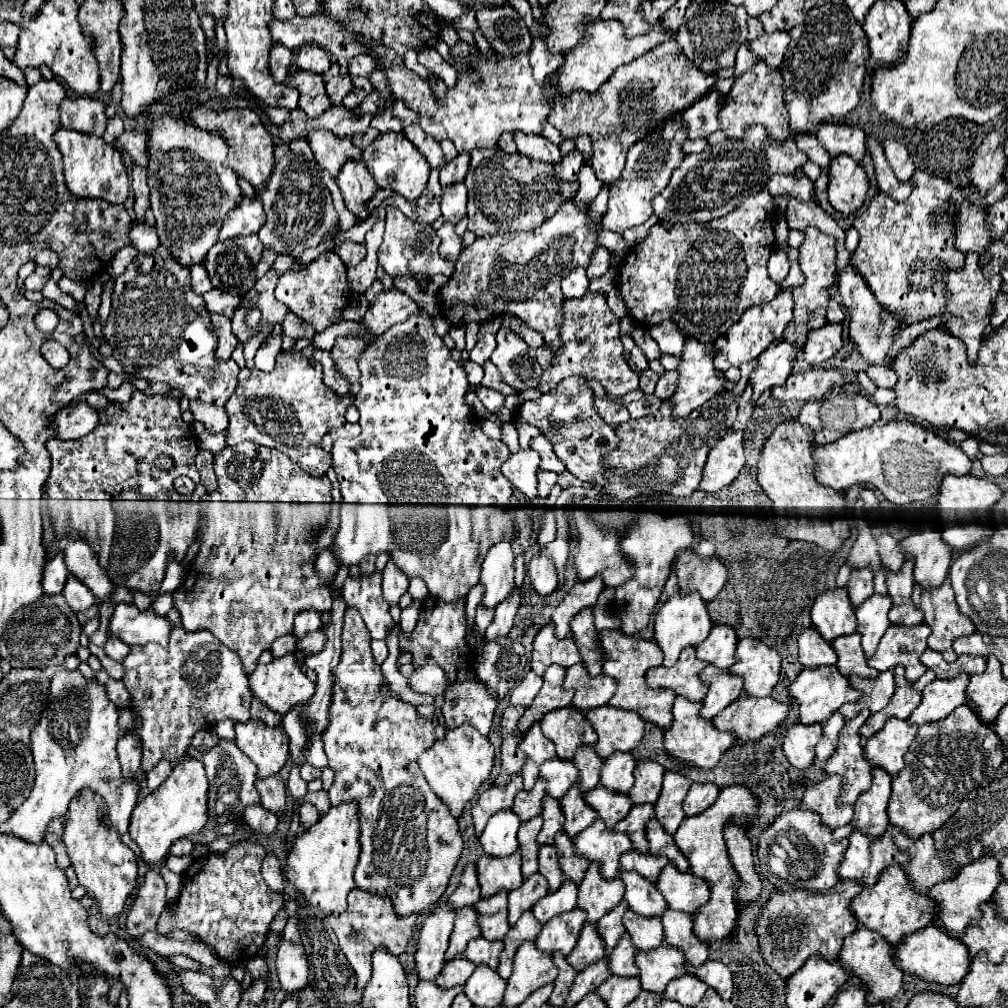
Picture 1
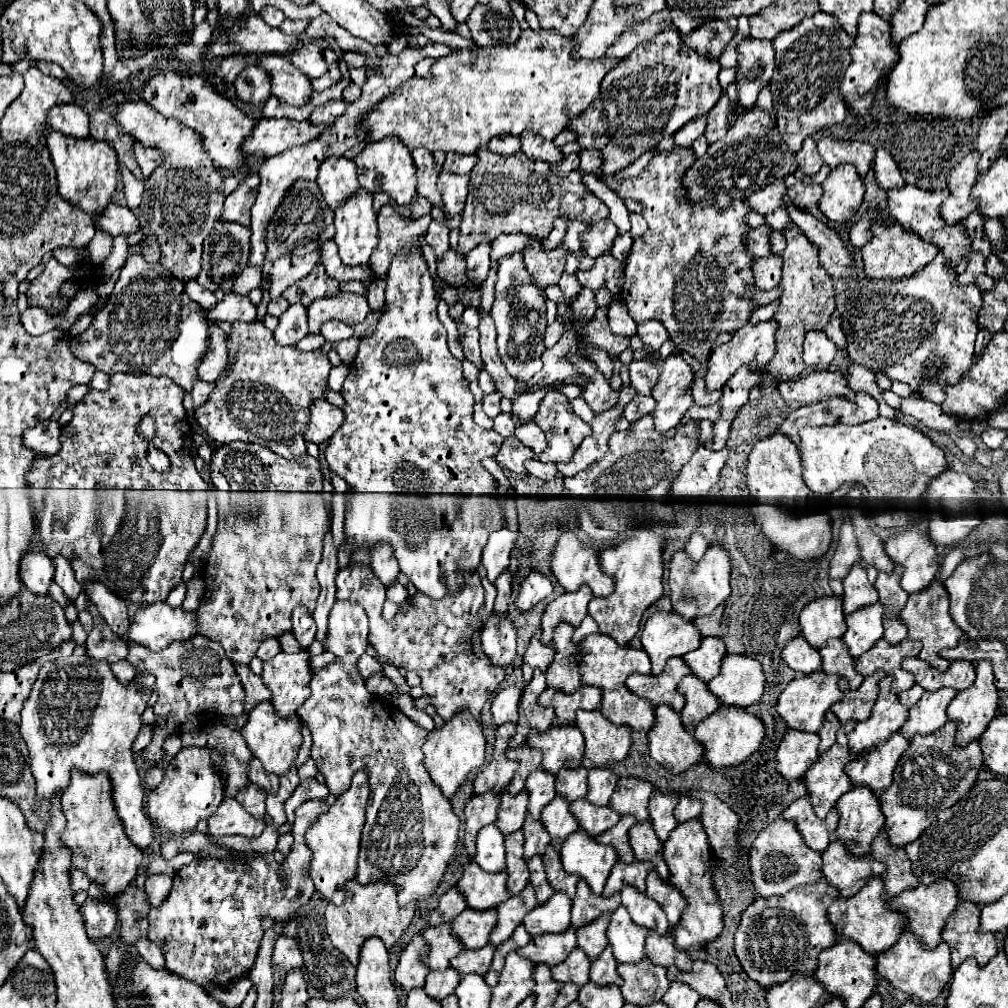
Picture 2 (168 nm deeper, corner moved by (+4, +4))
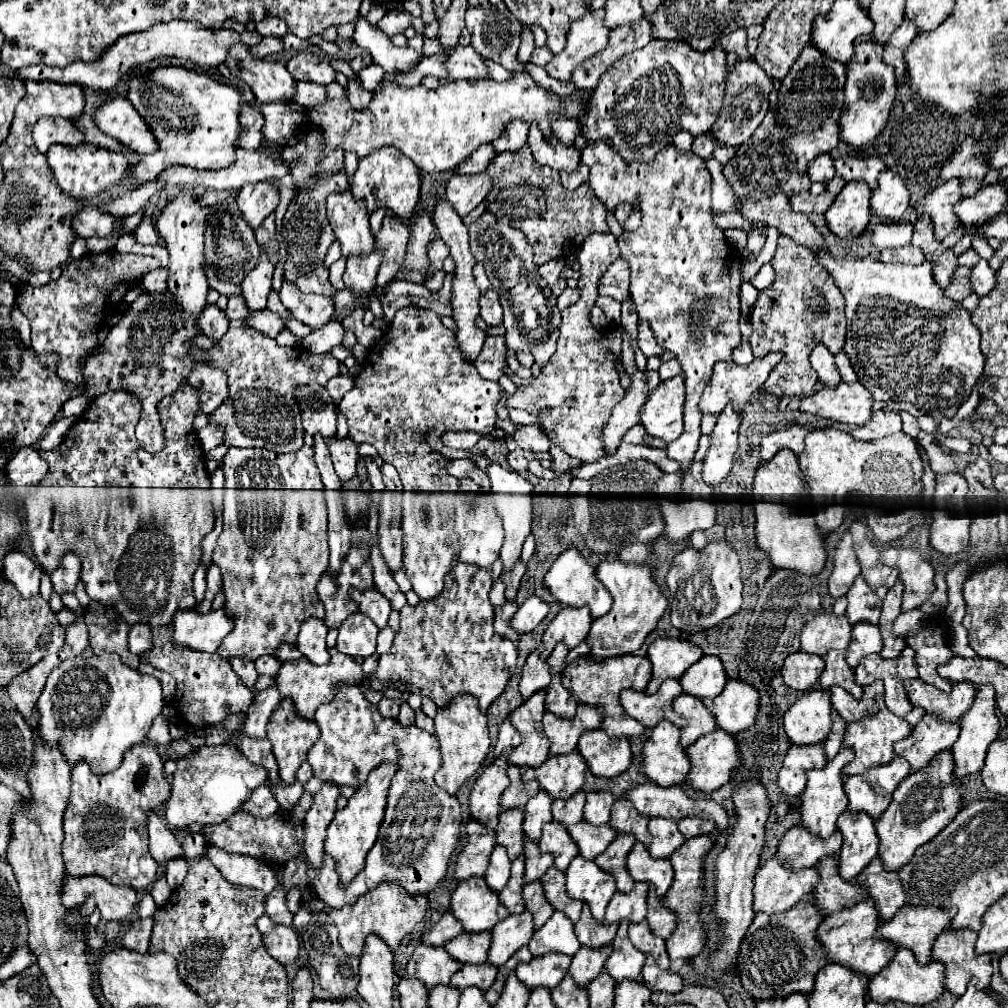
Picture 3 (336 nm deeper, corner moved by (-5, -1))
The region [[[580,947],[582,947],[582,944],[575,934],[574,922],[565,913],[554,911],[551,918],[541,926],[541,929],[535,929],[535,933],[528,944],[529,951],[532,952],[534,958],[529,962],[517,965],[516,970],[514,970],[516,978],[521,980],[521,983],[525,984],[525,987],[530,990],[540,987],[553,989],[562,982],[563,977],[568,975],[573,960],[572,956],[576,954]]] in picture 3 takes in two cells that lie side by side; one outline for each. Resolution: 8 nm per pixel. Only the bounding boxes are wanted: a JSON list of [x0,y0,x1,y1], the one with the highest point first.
[[528,911,582,957],[514,952,572,990]]

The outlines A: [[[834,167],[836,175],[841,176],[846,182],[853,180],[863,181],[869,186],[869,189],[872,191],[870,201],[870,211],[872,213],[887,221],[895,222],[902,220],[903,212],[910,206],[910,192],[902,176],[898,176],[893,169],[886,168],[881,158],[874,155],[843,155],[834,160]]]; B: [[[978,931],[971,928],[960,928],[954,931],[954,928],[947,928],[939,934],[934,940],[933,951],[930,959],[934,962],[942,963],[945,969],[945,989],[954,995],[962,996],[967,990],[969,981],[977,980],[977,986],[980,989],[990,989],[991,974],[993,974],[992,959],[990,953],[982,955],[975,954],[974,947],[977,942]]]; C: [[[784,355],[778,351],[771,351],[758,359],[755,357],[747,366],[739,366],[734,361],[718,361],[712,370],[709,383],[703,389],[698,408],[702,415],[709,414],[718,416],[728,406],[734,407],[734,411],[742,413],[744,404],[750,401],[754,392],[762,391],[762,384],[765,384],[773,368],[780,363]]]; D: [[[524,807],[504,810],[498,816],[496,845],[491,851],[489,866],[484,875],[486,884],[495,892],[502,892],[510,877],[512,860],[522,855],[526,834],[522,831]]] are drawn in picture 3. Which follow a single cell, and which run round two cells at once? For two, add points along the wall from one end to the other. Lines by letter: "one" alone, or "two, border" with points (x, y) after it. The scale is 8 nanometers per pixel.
A: two, border (885, 166), (877, 177), (876, 188), (872, 191)
B: one
C: one
D: two, border (496, 844), (499, 843), (505, 849), (505, 853), (511, 860)

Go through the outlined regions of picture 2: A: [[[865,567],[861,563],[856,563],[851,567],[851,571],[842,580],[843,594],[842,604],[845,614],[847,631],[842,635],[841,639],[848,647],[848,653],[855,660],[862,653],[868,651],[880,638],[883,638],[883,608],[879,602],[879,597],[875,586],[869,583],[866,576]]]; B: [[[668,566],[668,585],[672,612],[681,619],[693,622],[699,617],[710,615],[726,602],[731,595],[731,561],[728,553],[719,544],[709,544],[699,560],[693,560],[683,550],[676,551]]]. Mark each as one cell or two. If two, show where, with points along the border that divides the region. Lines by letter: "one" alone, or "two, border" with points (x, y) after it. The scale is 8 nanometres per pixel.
A: two, border (878, 602), (861, 608), (845, 615)
B: one

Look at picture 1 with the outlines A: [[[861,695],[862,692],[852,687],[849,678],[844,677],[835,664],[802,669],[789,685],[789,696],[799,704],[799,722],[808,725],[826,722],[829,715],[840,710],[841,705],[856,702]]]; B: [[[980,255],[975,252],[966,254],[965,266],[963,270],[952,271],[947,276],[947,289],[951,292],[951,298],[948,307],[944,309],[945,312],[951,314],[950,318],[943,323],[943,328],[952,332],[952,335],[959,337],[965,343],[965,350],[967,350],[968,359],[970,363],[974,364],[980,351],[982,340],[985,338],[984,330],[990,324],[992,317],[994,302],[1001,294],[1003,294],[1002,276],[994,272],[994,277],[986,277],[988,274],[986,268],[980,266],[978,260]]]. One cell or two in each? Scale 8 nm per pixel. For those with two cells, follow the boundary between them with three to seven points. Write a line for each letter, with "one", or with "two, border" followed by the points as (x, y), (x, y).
A: one
B: one

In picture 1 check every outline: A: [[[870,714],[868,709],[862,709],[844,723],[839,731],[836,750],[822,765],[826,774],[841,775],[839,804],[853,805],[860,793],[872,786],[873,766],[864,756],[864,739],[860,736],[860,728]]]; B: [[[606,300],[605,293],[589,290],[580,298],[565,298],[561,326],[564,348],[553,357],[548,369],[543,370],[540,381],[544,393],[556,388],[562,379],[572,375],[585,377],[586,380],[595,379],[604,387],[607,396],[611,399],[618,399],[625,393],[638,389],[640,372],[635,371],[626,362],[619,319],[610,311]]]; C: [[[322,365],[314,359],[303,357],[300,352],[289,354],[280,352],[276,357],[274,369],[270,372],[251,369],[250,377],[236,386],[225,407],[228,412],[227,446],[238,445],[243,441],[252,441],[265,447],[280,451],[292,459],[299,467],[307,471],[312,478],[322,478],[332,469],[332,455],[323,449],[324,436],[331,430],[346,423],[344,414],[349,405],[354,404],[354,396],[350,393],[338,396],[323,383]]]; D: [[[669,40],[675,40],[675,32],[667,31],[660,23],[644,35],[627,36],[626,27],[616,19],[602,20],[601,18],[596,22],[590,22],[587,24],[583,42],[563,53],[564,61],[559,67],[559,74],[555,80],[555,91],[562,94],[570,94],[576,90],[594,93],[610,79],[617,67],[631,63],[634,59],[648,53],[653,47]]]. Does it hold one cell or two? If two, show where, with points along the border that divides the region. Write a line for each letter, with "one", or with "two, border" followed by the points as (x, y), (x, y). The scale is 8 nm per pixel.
A: one
B: one
C: one
D: one

